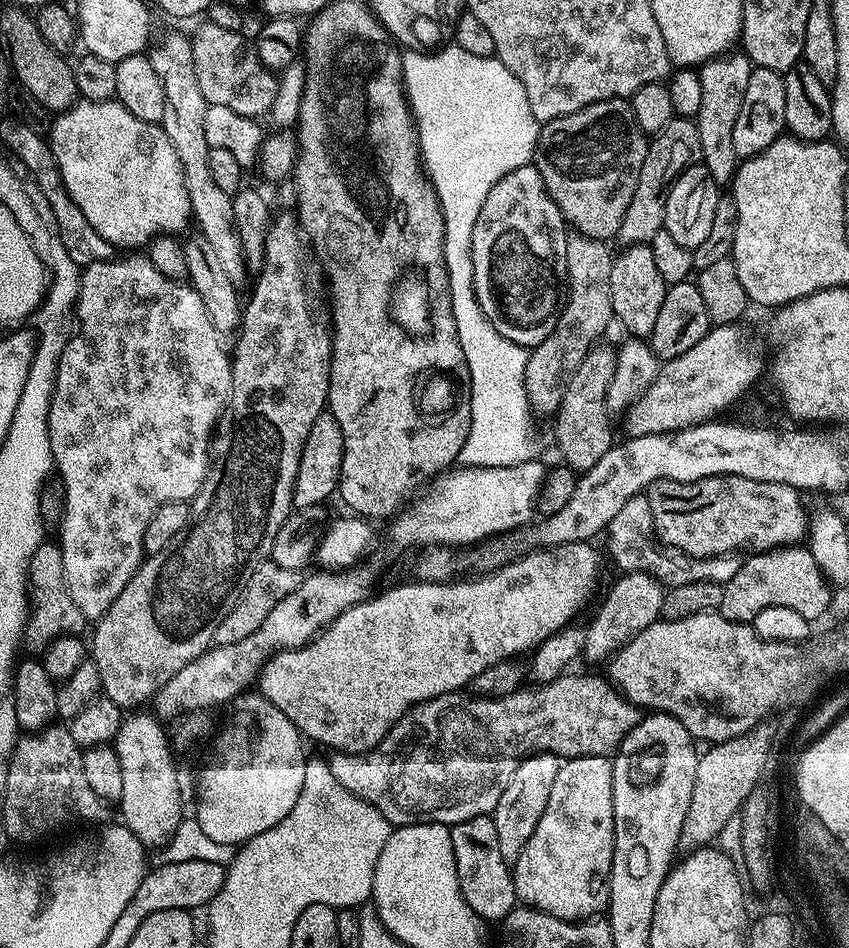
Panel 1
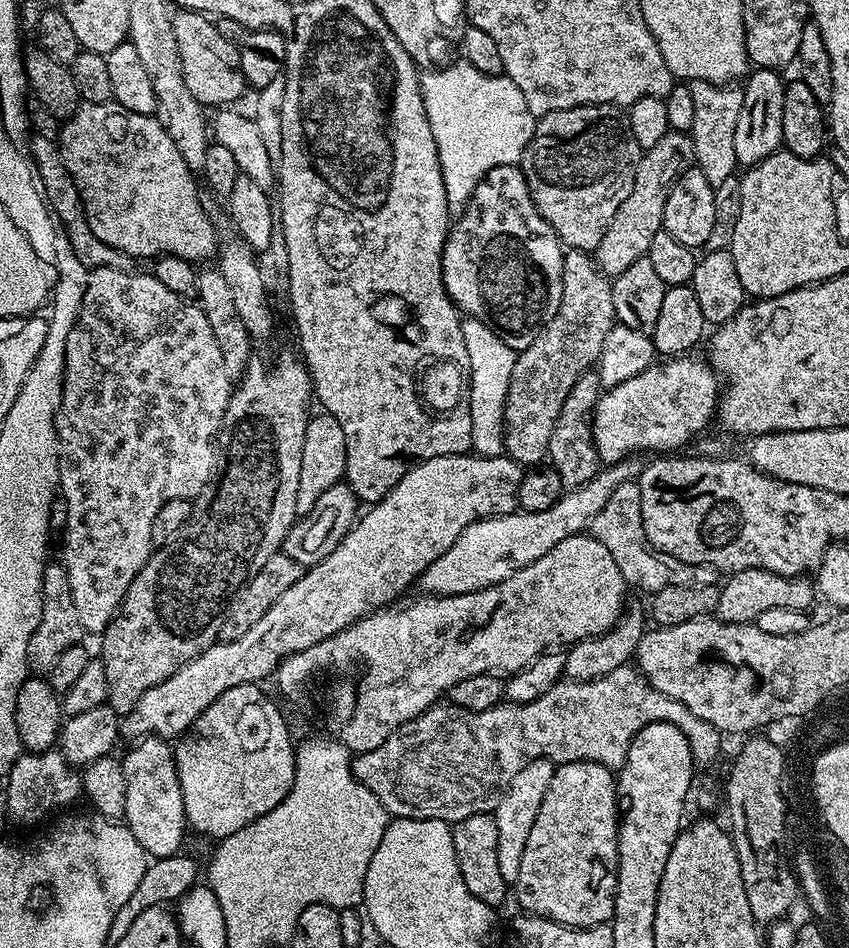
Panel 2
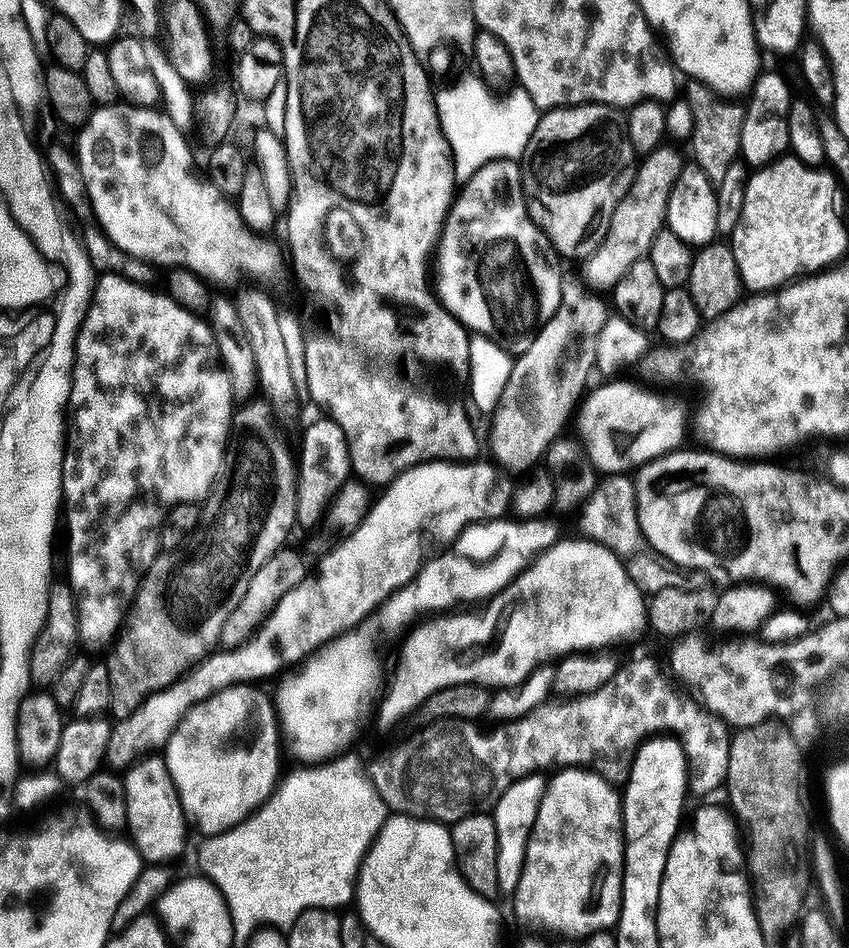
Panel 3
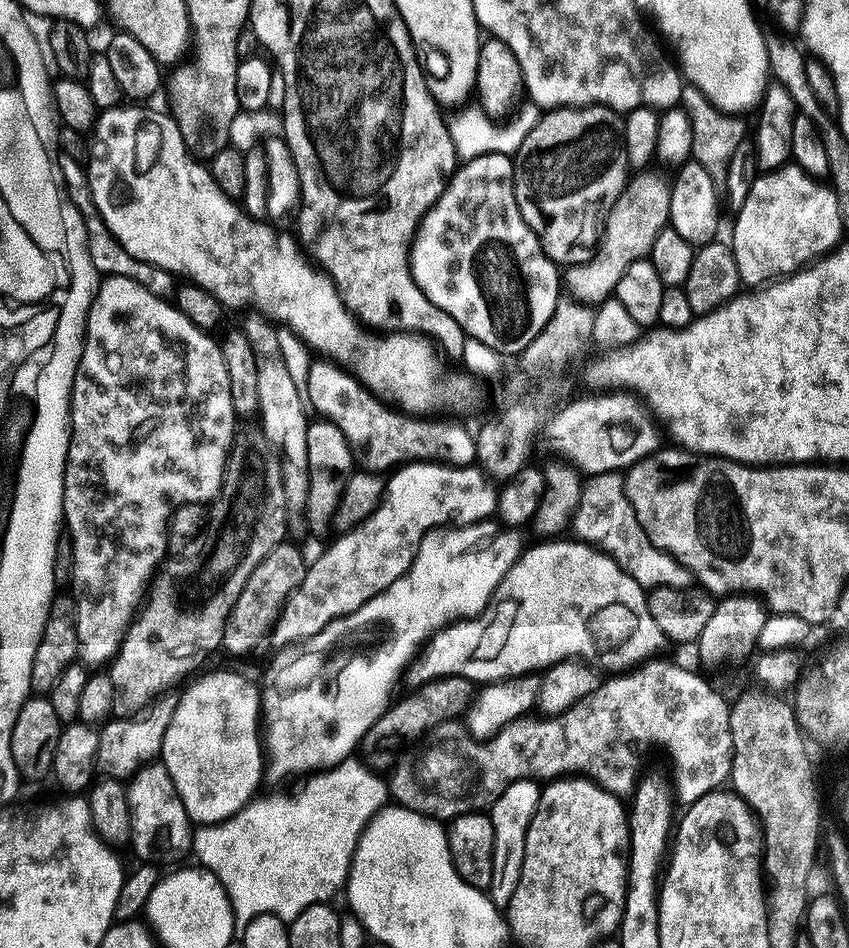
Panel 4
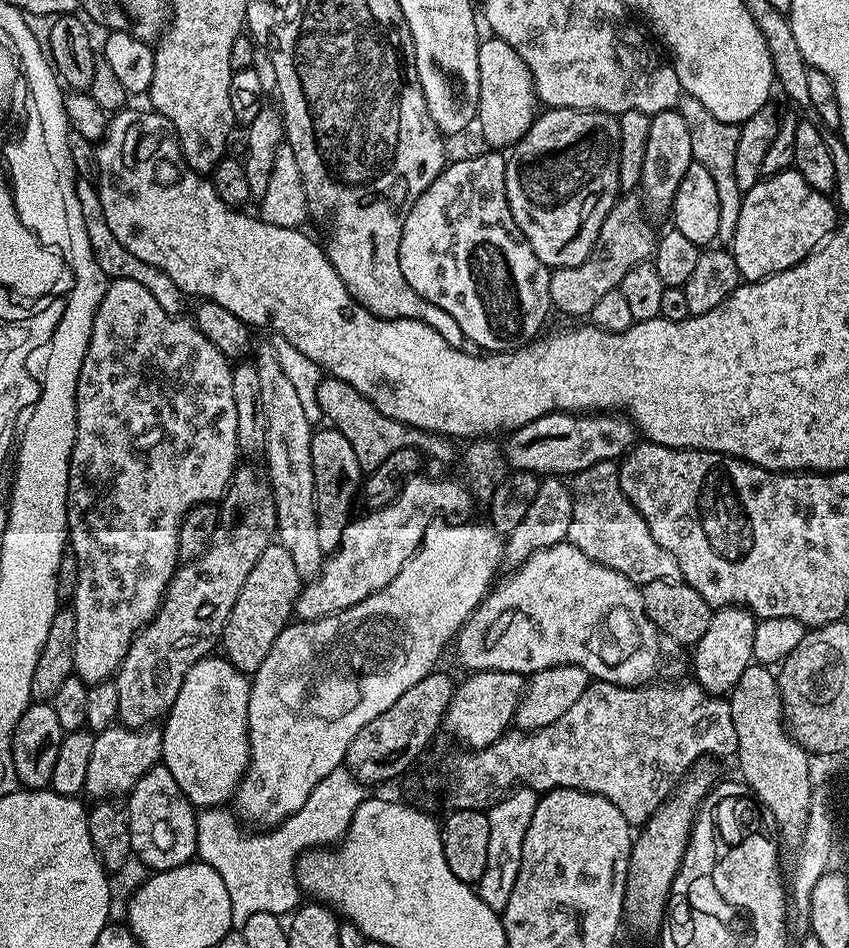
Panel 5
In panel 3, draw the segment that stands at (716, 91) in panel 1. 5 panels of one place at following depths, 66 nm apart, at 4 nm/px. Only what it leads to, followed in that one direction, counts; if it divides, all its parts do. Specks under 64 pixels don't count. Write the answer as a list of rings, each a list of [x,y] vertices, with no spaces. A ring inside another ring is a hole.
[[[688,80],[682,88],[682,99],[690,106],[690,114],[694,114],[694,126],[690,137],[692,144],[692,156],[695,167],[710,178],[714,186],[719,186],[722,178],[726,178],[726,170],[730,162],[734,162],[740,156],[740,135],[742,134],[742,122],[744,121],[745,105],[740,102],[729,102],[727,99],[718,98],[702,82]]]

